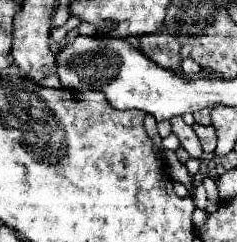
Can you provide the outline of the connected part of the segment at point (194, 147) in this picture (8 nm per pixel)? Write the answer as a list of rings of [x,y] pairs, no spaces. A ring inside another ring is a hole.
[[[181,116],[171,118],[171,126],[173,126],[173,134],[179,138],[181,146],[189,152],[189,156],[191,156],[191,158],[203,158],[205,152],[203,152],[203,148],[201,148],[201,142],[199,142],[197,134],[193,132],[193,128],[187,126]]]

